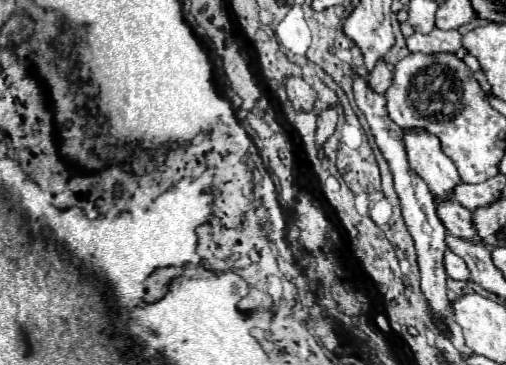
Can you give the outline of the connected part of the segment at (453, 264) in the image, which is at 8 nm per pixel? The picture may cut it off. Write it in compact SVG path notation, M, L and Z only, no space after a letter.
M450 250L444 252L444 268L446 268L446 274L454 280L468 280L470 278L470 272L468 272L464 260Z

